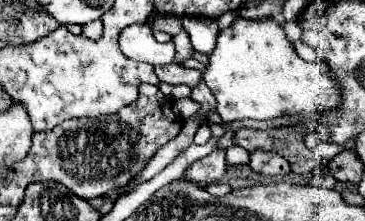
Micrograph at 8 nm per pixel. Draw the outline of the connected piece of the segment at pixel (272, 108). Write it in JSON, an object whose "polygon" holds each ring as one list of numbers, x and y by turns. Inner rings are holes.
{"polygon":[[236,18,230,28,220,30,216,48,208,56,204,82,218,100,222,124,236,118,268,120,282,114,296,114,302,118,298,128,302,134,308,134,318,126,324,110,338,106,338,84,332,74,326,74,326,70,328,66,324,62,304,62,296,54,294,46,286,40,282,22,278,18],[262,70,268,70,268,82,260,82]]}

